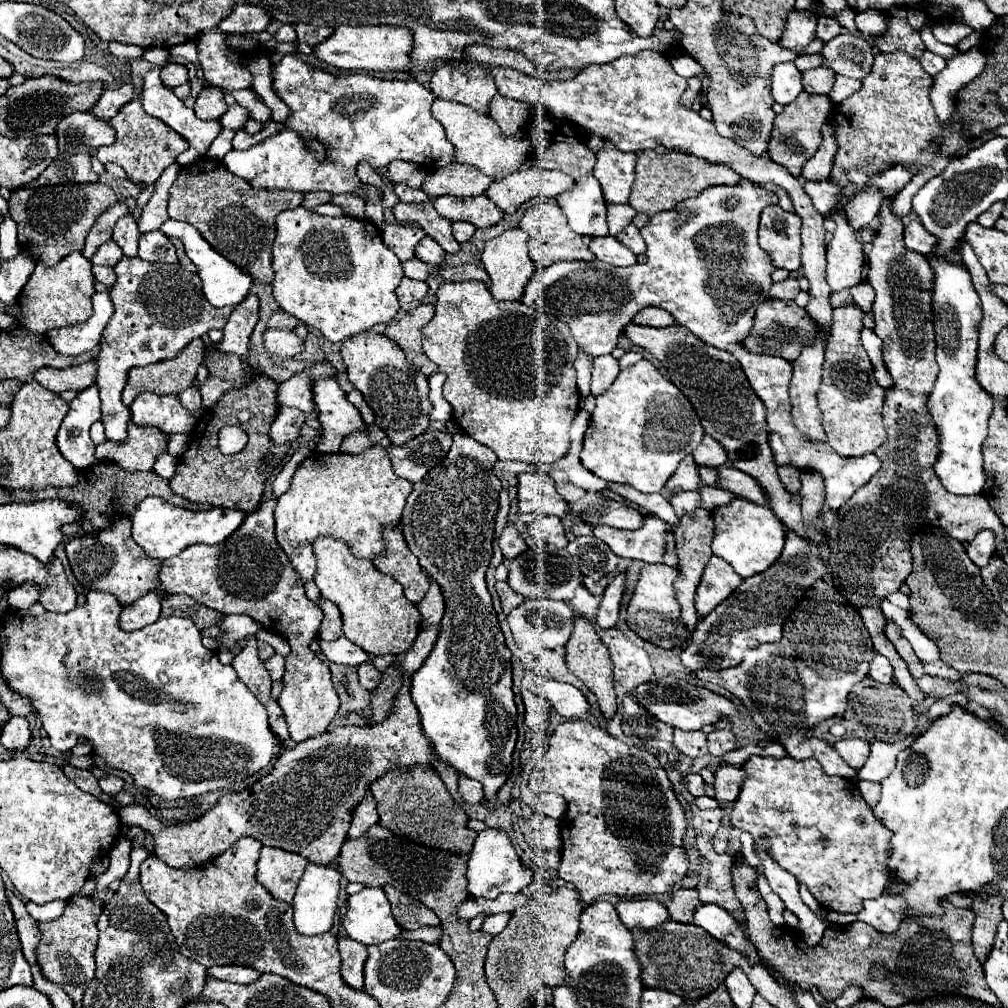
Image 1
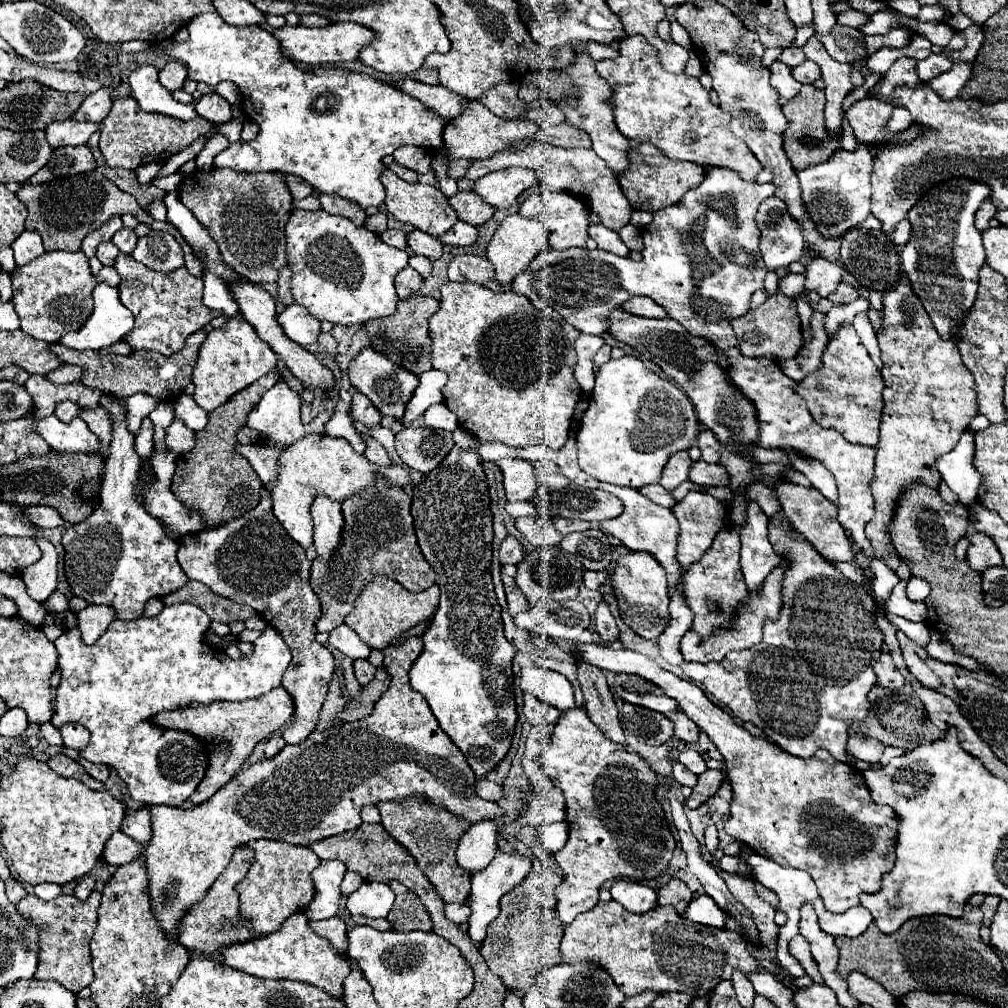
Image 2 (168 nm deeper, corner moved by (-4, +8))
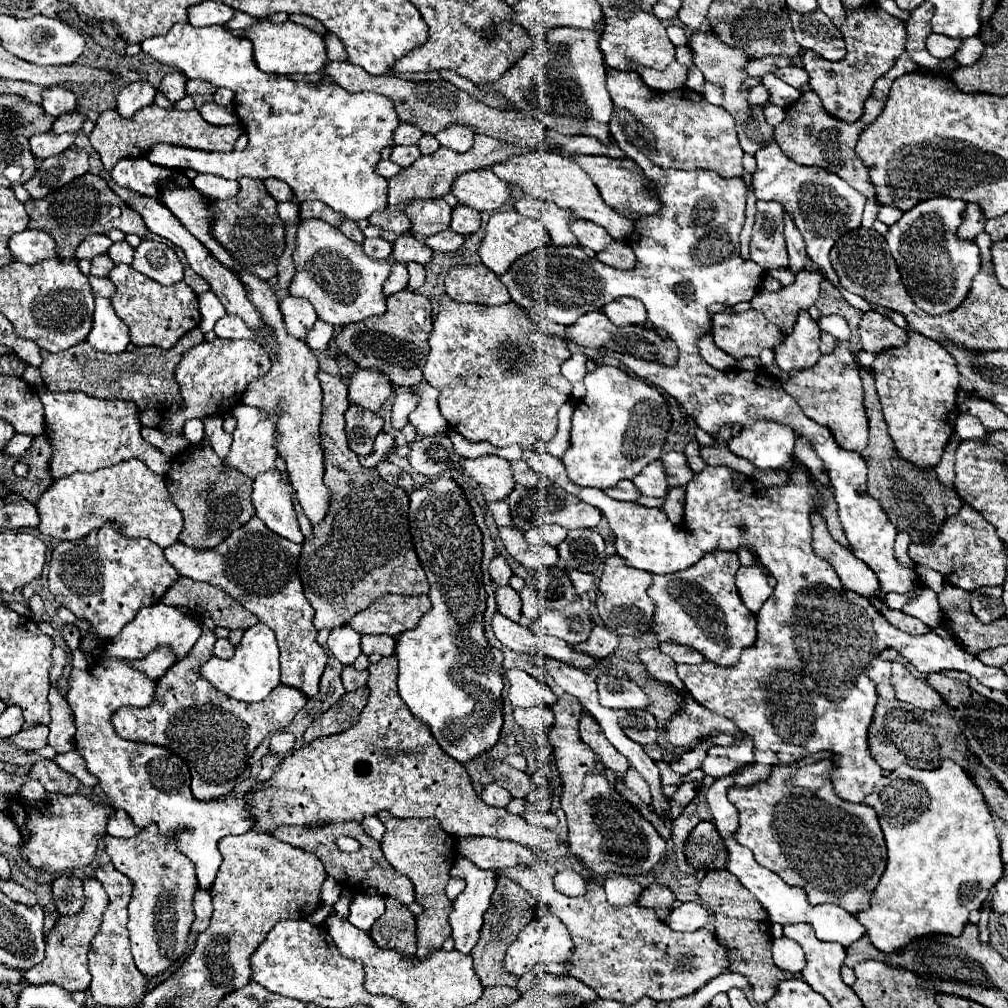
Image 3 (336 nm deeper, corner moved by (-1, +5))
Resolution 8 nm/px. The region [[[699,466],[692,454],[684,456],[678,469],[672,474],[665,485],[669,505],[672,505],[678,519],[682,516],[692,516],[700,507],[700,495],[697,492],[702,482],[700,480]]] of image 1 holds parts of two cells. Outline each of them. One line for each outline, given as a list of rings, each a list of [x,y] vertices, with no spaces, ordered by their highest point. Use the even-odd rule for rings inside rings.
[[[692,454],[684,456],[678,465],[678,469],[672,474],[671,479],[665,485],[666,493],[680,493],[686,491],[698,491],[702,485],[699,466],[694,461]]]
[[[697,491],[680,493],[666,493],[669,505],[672,505],[678,519],[682,516],[692,516],[692,513],[700,507],[700,495]]]

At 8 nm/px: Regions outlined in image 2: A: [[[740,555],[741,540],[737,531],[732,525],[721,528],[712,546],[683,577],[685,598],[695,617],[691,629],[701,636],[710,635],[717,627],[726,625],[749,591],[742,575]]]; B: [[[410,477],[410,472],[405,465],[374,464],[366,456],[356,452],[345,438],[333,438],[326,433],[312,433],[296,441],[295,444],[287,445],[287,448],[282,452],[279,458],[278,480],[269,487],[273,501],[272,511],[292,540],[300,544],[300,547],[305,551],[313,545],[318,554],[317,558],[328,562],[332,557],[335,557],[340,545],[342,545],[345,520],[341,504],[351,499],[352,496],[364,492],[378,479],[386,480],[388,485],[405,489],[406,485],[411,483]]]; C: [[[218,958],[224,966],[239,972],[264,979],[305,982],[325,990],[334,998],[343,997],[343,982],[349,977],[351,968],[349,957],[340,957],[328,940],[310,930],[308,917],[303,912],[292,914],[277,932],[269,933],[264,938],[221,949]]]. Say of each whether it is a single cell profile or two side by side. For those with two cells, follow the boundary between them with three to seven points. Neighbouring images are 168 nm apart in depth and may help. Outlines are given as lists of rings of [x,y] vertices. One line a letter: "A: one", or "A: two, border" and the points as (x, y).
A: one
B: two, border (340, 504), (324, 495), (318, 496), (312, 502), (310, 513), (313, 544)
C: one

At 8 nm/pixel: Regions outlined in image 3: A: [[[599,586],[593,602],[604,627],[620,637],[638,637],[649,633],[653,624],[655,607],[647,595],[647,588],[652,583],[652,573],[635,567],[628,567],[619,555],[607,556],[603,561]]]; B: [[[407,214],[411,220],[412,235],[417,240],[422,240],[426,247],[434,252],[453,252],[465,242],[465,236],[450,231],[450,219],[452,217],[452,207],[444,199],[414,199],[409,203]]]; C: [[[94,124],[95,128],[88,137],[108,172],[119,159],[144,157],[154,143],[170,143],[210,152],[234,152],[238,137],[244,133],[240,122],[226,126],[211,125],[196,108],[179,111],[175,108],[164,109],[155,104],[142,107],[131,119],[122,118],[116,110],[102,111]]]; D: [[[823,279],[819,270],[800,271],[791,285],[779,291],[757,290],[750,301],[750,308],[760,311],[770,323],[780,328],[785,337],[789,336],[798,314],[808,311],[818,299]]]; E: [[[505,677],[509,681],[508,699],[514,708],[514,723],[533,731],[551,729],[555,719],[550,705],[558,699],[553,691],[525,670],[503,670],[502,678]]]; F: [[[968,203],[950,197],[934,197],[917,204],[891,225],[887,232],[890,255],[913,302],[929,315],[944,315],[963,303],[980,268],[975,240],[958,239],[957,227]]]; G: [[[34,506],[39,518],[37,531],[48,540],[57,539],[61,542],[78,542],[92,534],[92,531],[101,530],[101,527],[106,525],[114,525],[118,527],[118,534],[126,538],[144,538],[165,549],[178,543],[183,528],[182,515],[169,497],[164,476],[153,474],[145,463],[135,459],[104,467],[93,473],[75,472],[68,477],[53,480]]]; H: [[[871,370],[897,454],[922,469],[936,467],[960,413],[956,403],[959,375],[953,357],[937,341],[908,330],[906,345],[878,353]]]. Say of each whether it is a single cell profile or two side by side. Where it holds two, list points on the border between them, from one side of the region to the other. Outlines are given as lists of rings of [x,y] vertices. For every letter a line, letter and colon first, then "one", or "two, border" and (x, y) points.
A: one
B: two, border (448, 229), (440, 230), (421, 239)
C: one
D: one
E: two, border (549, 706), (546, 704), (535, 704), (528, 707), (514, 708)
F: one
G: one
H: one

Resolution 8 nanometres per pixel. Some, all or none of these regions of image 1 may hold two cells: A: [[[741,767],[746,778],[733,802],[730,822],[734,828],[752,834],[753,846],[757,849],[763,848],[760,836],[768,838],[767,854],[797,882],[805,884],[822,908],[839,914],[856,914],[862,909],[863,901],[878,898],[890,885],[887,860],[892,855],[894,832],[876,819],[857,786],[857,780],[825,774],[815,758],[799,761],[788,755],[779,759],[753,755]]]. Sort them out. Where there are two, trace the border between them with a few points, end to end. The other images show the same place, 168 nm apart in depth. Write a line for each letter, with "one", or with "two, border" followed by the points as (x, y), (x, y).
A: one

